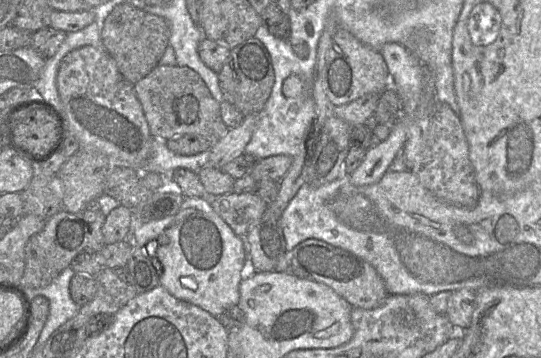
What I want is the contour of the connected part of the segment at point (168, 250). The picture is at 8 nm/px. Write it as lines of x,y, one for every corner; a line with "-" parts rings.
184,197
183,203
175,215
156,220
140,221
133,212
130,224
132,245
144,248
151,240
157,242
161,235
166,235
169,242
158,244
156,251
156,256
162,264
159,283
171,295
202,308
214,317
219,317
228,308
238,304
239,286
242,280
241,270
246,261
244,244
241,237
212,208
210,197

